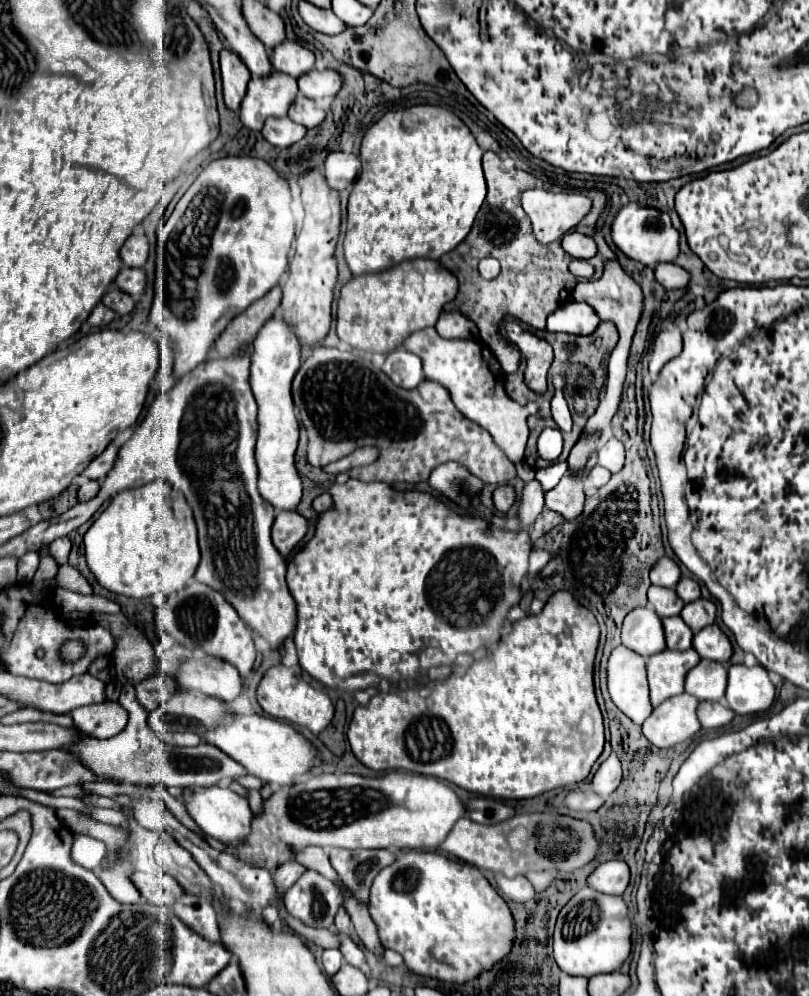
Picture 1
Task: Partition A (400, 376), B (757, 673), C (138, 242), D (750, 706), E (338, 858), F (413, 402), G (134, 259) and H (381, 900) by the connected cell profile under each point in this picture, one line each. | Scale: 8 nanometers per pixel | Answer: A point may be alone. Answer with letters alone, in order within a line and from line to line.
A
B D
C G
E
F
H

